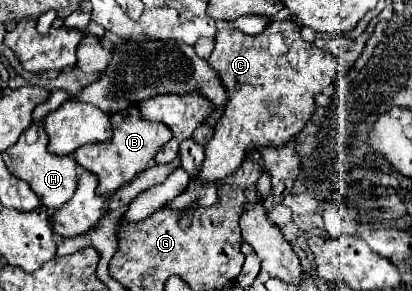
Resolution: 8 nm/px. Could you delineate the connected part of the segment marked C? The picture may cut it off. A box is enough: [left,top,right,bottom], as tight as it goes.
[196,20,338,182]

